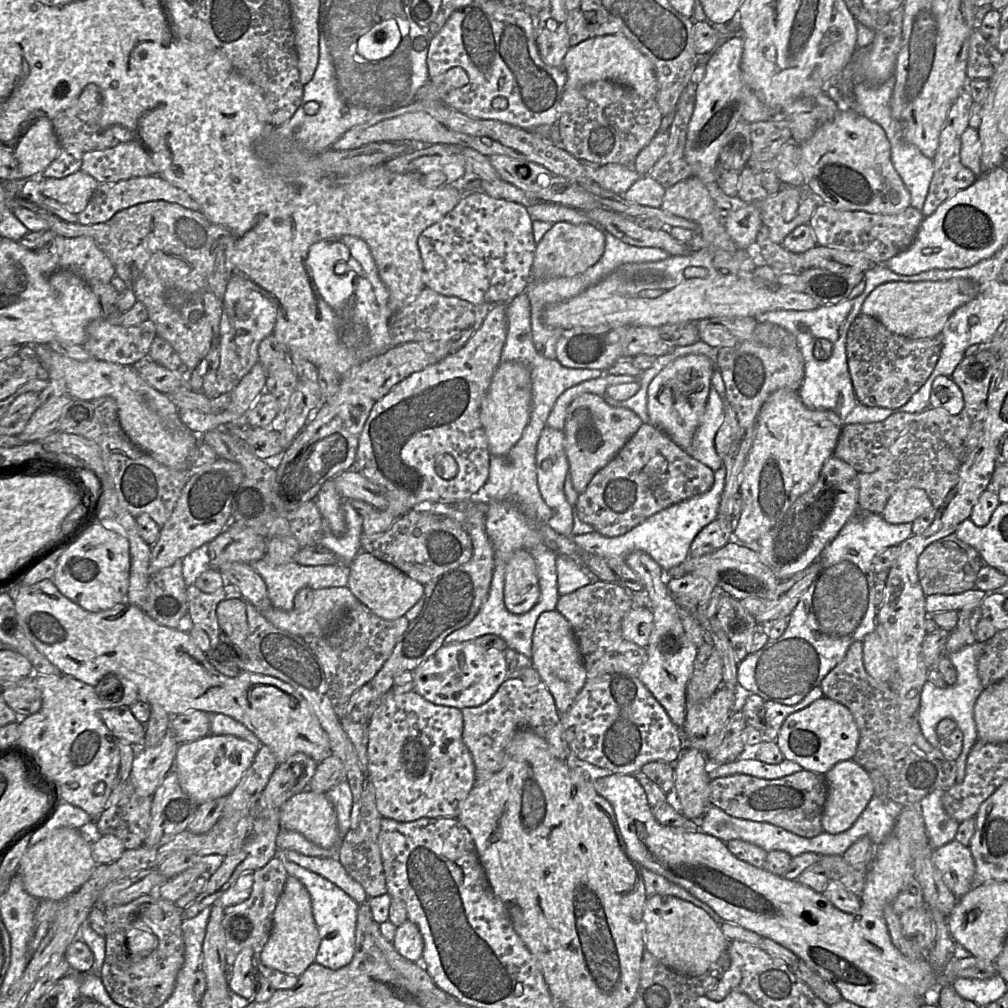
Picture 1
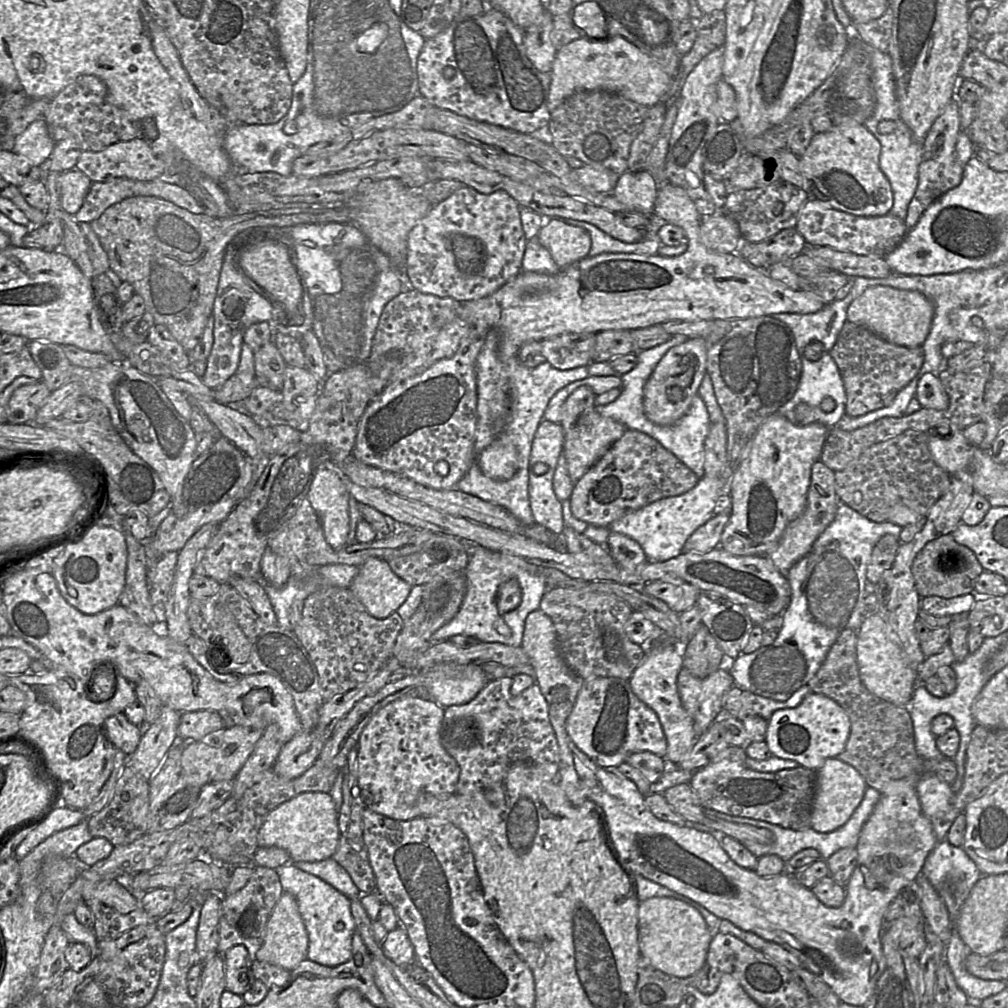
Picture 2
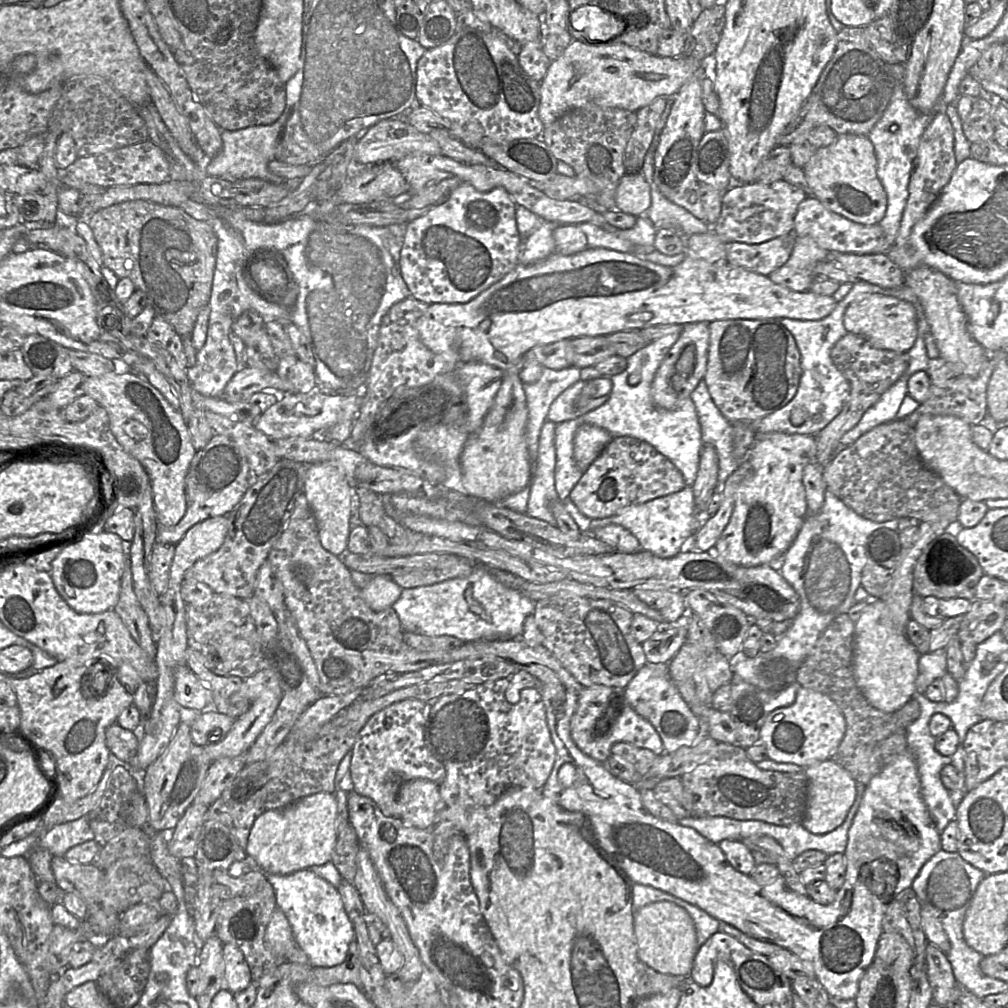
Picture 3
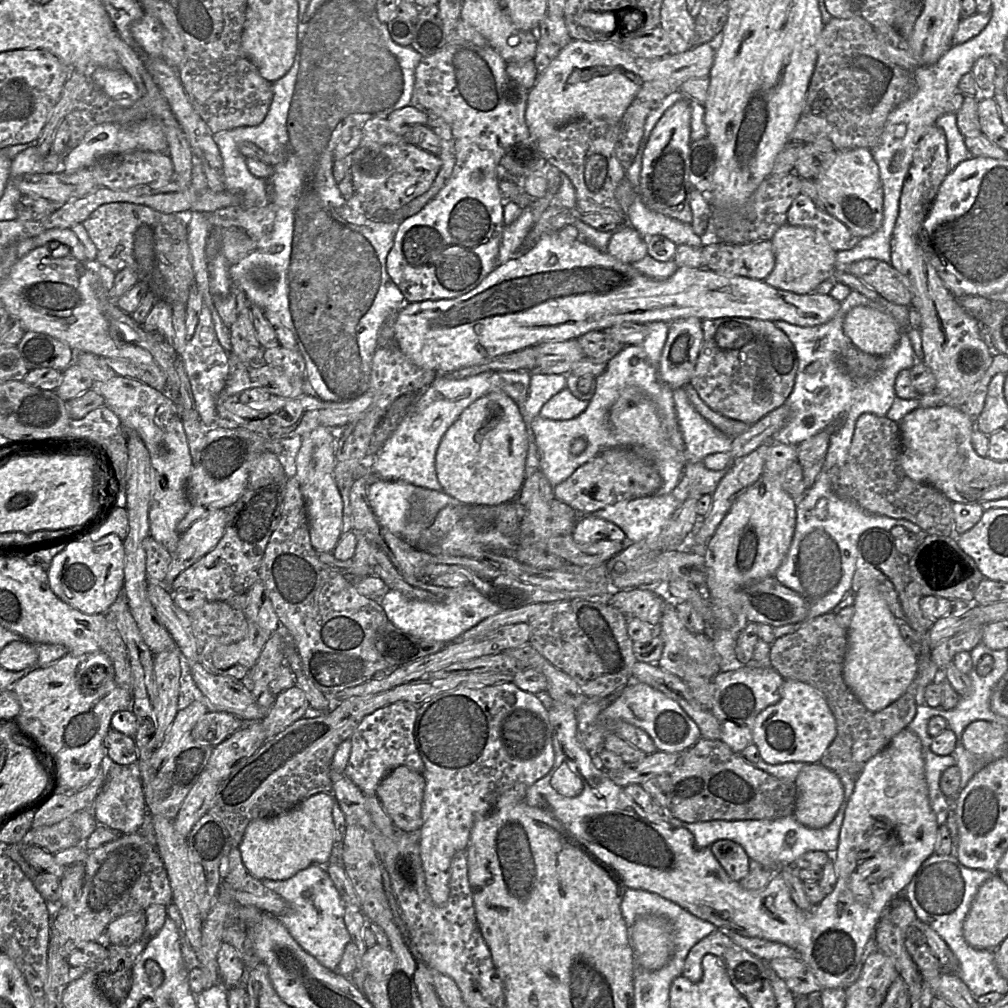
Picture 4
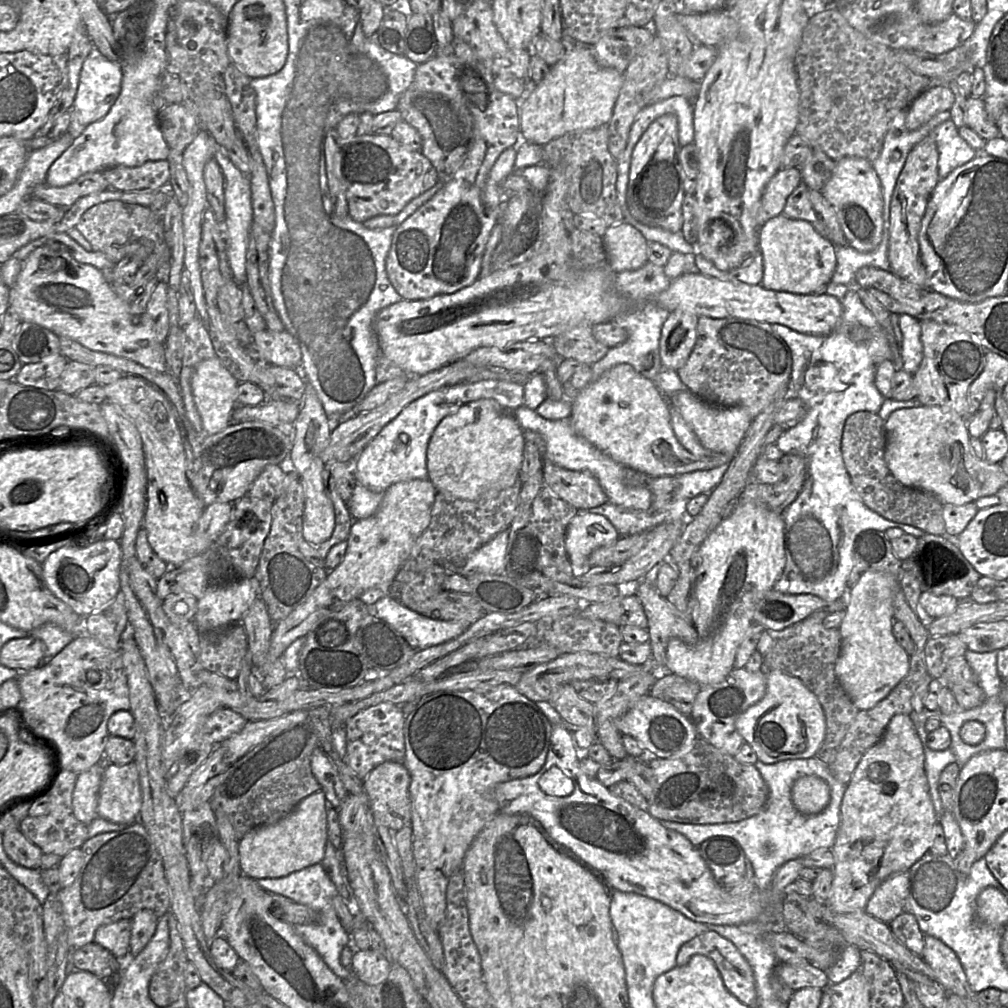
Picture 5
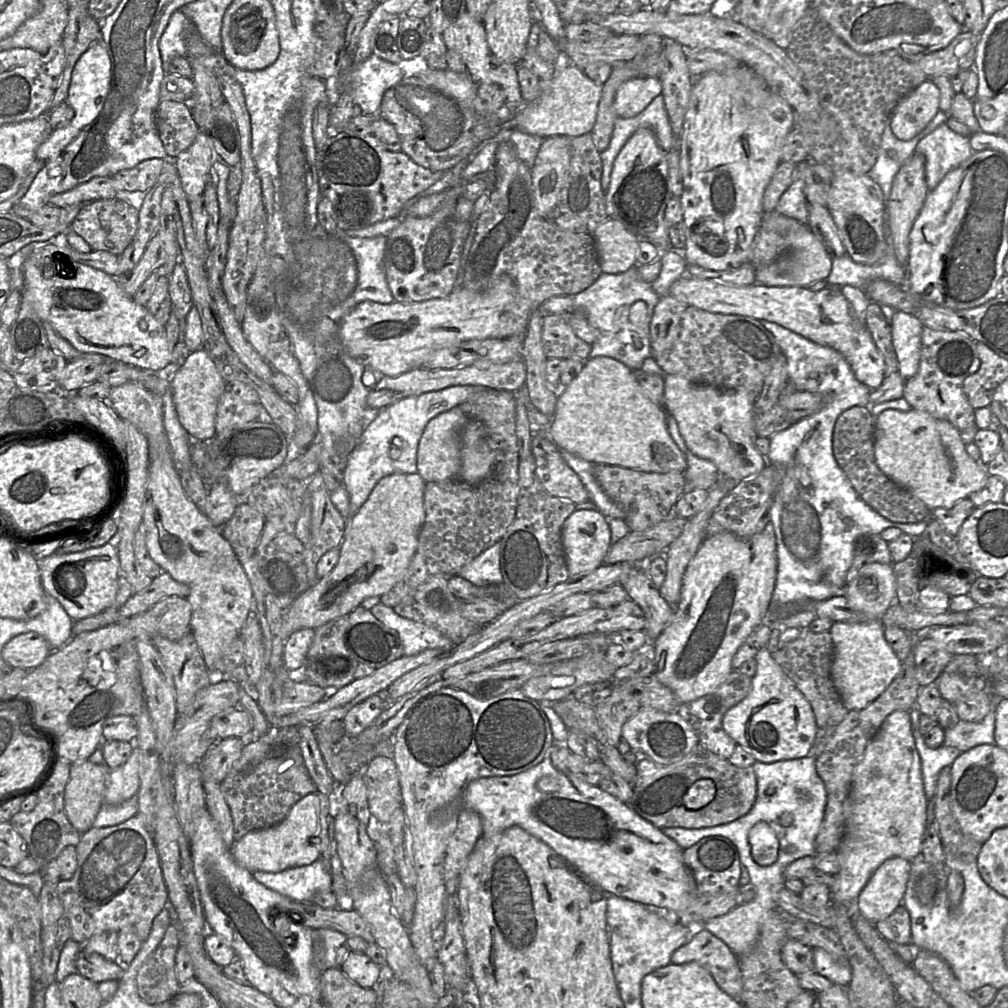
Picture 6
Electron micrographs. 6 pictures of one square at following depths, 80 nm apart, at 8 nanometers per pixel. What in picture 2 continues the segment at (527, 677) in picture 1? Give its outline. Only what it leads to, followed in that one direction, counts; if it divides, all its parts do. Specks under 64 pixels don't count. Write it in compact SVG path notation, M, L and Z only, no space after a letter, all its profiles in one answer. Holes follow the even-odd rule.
M508 677L490 680L470 702L444 709L444 717L439 730L440 740L447 753L456 760L460 768L454 795L468 795L498 787L511 767L519 763L534 767L544 780L558 783L559 748L549 719L547 702L537 684L533 683L515 697L510 693L511 684L512 679Z

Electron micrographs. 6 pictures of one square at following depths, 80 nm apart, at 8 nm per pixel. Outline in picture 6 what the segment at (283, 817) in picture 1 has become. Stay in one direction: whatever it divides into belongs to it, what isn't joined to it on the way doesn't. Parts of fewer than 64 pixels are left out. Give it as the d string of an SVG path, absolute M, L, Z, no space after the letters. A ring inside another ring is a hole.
M310 793L294 804L286 818L276 826L247 833L234 843L232 854L235 860L251 873L276 873L320 859L319 803L317 793Z

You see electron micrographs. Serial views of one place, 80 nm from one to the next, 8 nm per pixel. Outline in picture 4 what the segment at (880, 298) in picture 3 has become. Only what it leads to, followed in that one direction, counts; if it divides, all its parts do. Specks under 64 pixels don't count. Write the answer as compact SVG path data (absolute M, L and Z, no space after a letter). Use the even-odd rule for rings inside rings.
M868 305L852 308L844 318L843 329L854 346L876 356L889 354L902 335L892 315Z

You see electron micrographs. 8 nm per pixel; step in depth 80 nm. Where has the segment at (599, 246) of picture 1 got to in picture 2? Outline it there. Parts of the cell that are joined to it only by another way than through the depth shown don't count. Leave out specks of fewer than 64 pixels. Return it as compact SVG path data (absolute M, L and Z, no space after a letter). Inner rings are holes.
M549 219L538 234L554 263L564 269L590 255L591 237L583 228L562 219Z

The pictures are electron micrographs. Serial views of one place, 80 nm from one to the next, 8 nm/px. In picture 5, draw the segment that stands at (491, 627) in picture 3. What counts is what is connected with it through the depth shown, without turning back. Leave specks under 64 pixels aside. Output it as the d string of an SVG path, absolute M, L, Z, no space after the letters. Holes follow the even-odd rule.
M391 595L378 600L373 608L374 616L387 622L418 651L449 642L472 624L466 620L429 618L406 608Z

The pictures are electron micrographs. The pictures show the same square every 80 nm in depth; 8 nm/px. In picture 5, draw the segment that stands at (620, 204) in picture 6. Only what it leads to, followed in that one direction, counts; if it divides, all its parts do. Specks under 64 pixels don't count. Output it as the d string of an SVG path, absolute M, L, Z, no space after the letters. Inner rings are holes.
M664 114L649 125L631 154L626 205L638 222L678 232L683 226L682 204L686 196L685 173L679 161L681 146L678 138L678 119Z

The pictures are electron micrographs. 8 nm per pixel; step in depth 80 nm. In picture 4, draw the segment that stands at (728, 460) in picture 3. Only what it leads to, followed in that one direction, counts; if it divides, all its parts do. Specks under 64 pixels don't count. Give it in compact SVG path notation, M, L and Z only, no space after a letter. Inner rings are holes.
M674 391L678 424L685 442L688 460L702 461L715 453L728 452L734 437L728 436L706 420L692 405L684 391ZM731 461L720 470L707 469L702 463L688 463L684 469L684 475L673 489L672 495L683 503L691 496L713 494L735 462Z

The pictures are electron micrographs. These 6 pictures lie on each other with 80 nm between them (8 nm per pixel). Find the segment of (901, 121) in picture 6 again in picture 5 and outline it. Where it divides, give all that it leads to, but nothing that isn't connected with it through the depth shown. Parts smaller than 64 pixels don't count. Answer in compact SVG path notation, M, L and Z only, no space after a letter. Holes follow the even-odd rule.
M947 85L929 86L907 107L906 128L910 131L918 129L937 113L950 110L954 101L955 95Z

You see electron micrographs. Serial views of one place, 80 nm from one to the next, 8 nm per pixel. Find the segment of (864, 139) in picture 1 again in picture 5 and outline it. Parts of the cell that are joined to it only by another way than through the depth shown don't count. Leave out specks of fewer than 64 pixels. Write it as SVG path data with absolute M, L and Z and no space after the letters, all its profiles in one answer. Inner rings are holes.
M859 157L840 159L821 193L835 210L845 243L862 253L875 250L882 239L883 198L881 182L873 163Z

